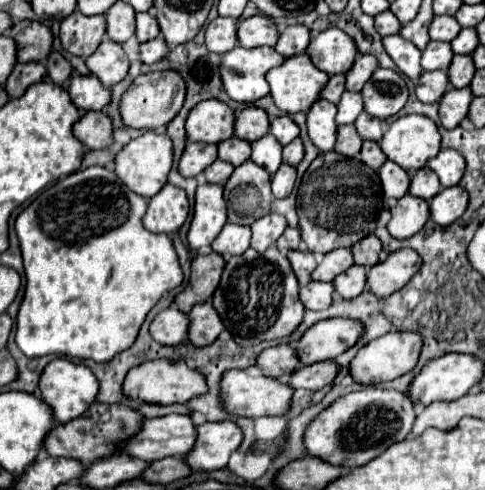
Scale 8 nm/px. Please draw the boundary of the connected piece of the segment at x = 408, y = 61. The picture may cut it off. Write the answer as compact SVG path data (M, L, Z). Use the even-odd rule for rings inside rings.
M390 35L382 39L382 45L386 49L386 53L392 57L392 61L396 63L396 67L412 81L416 81L422 73L420 67L420 49L412 43L408 43L406 39L402 39L400 35Z

